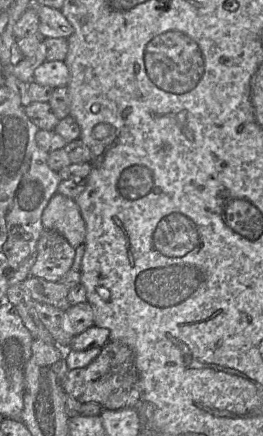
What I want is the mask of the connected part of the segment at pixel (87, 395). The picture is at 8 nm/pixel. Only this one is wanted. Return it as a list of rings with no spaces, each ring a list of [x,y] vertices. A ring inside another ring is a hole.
[[[108,341],[88,366],[67,371],[62,389],[80,403],[96,402],[103,409],[136,408],[141,399],[141,386],[133,351],[122,343]]]

